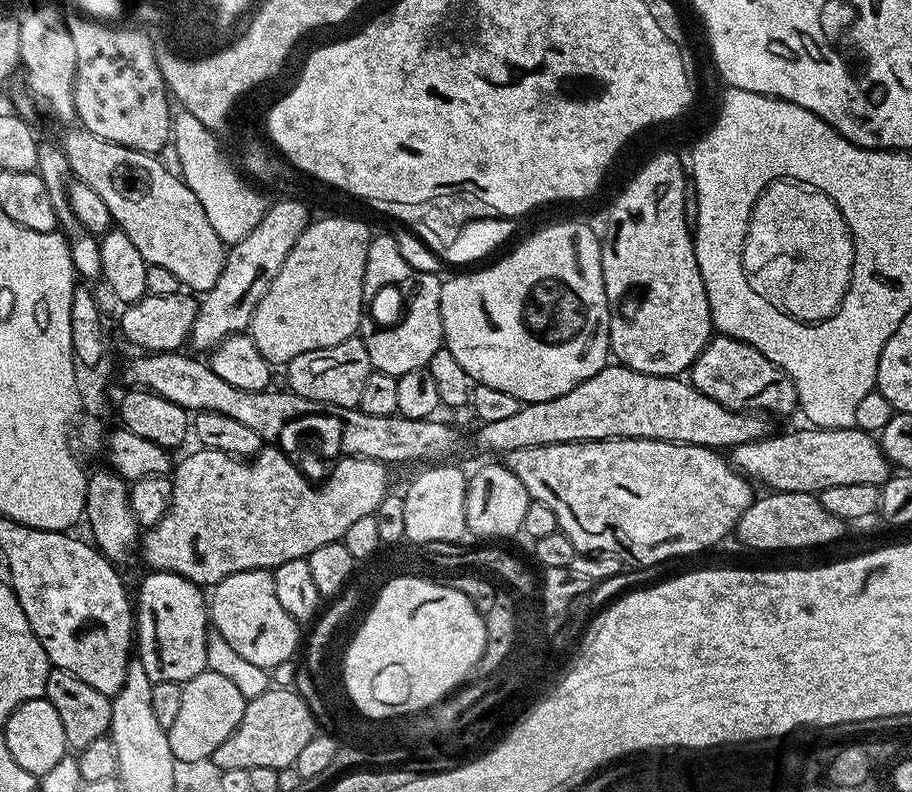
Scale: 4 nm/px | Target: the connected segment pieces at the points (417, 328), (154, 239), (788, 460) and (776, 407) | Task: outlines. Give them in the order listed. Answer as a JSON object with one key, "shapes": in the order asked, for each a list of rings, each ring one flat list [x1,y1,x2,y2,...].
{"shapes":[[[373,235,368,242,368,257,364,271,364,299,372,297,372,292,380,288,380,284,396,284,396,280,404,280,404,284,420,284,420,292,416,292,416,300,412,300,412,312,408,312,408,320,396,328,396,332,372,332,372,324,361,319,359,339,363,340,370,354,370,362,377,373,385,372,389,378,402,374,410,374,410,370,427,368,430,358,445,347,444,327,442,326,442,280,432,272,415,272,408,265,400,244,392,236]],[[75,126,58,140,58,147,64,151,64,157,68,163,68,171,76,180,86,182,102,202,110,210,115,227,134,242,138,254,148,265,163,266,170,270,174,278,189,293,203,294,214,286,220,271,224,269,224,257,226,245,224,241,214,234,214,226,210,226,210,218,206,218,206,210,202,210,202,202,186,186,186,182,175,171,172,172,151,152,139,152,133,148,127,148,121,144,115,144,109,140,98,138,98,134,87,132,83,126]],[[803,426,797,432,784,432,781,436,769,434,763,440,740,444,731,449,730,460,737,472,744,473,757,485,765,484,772,492,802,491,818,494,830,486,851,486,857,482,882,485,890,475,890,461,880,449,880,441,871,432,860,428,818,428]],[[713,335,708,345,696,355,690,369,690,383,706,394,706,398,714,398,718,406,726,406,735,412,755,412,775,417,784,416,787,412,795,413,798,408,796,387,791,378,774,366,766,354,729,336]]]}

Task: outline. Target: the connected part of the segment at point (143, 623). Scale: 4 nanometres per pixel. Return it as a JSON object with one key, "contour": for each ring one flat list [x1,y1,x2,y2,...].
{"contour":[[149,571,147,575,140,589,134,592,134,648,153,684,174,682,183,686,208,666,206,642,210,631,210,604,201,585,182,578,177,572]]}

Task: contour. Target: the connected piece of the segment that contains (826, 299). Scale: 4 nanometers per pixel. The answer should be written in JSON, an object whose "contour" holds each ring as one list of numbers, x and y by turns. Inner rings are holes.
{"contour":[[785,178,777,180,775,184,770,184,768,187,772,190,772,196,766,196,765,194,760,196,762,199,768,200,768,216,752,216,748,223,748,233,744,239,744,253,742,254,744,273,750,282,750,286,754,286,754,290,758,290,758,294,762,294,762,298,766,298,766,302,770,302,776,308,781,308,787,316,791,316,794,320,802,320,806,324,819,324,822,320,830,319,840,309,840,303,843,302,844,295,847,294,852,281,854,246,852,245,852,235,848,229,848,223,842,218,838,206,834,206,831,195,822,194,822,190,811,188,809,184,802,184,791,178],[794,186,796,196,788,196,788,192,780,192,780,188,792,188],[772,208,804,208,804,212,772,212],[824,208,828,208,828,212,832,212,832,216,828,216,828,212,824,212],[816,212,824,212,824,216,816,216]]}

